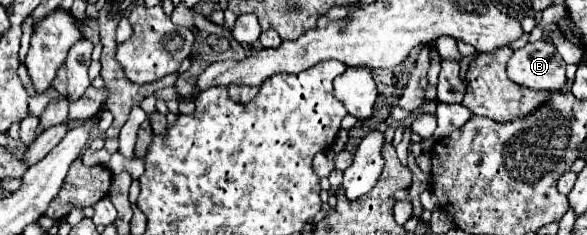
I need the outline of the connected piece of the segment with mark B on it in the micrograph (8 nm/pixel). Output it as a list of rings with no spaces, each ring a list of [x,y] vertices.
[[[544,40],[530,42],[508,60],[508,78],[532,90],[560,90],[566,82],[566,64],[556,46]]]

